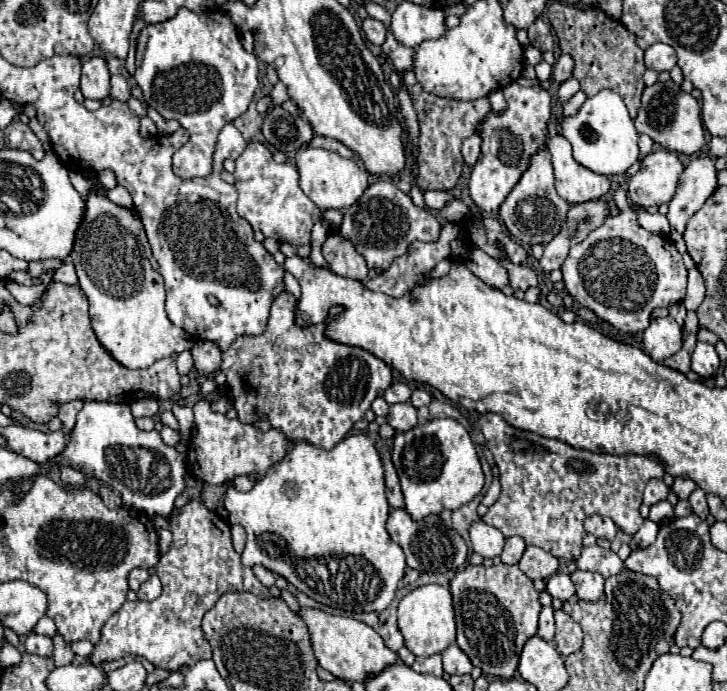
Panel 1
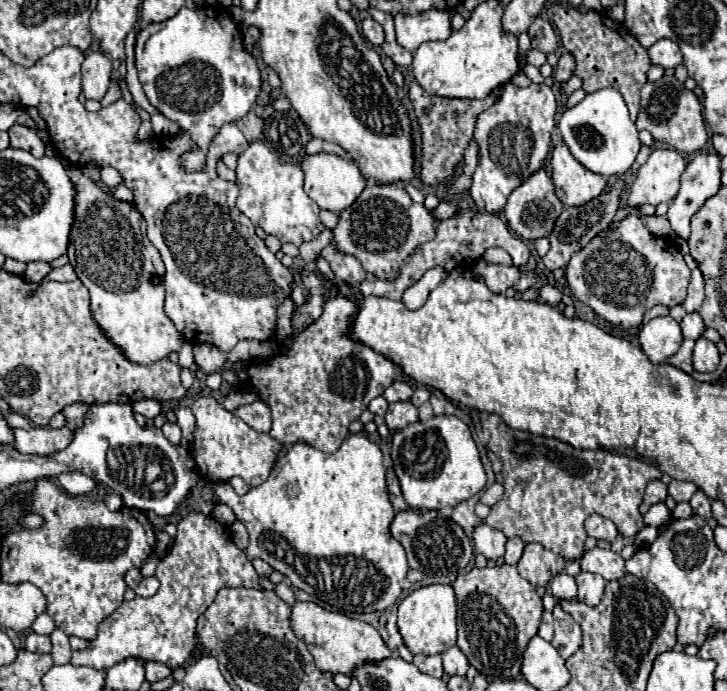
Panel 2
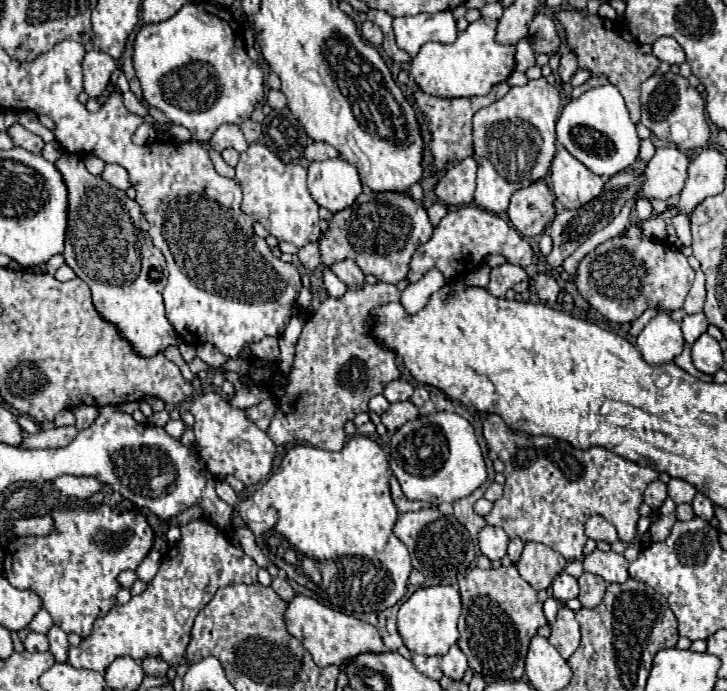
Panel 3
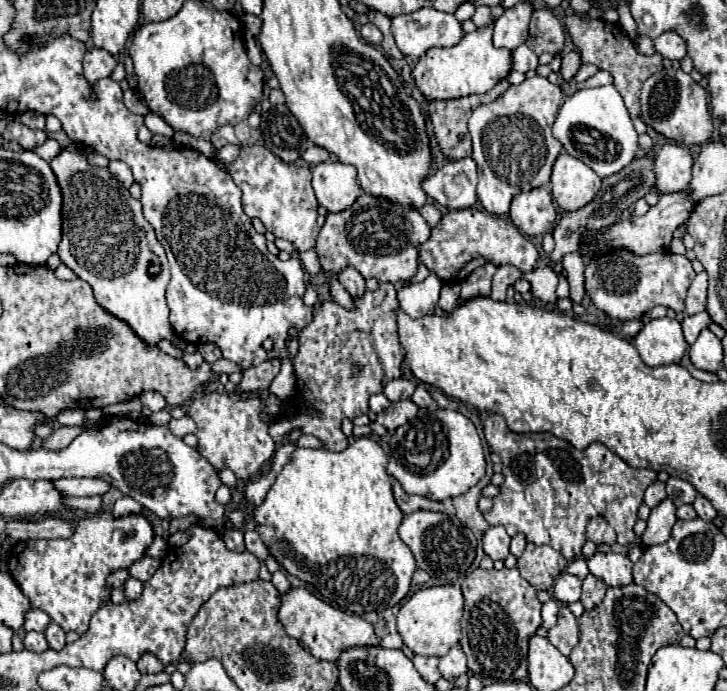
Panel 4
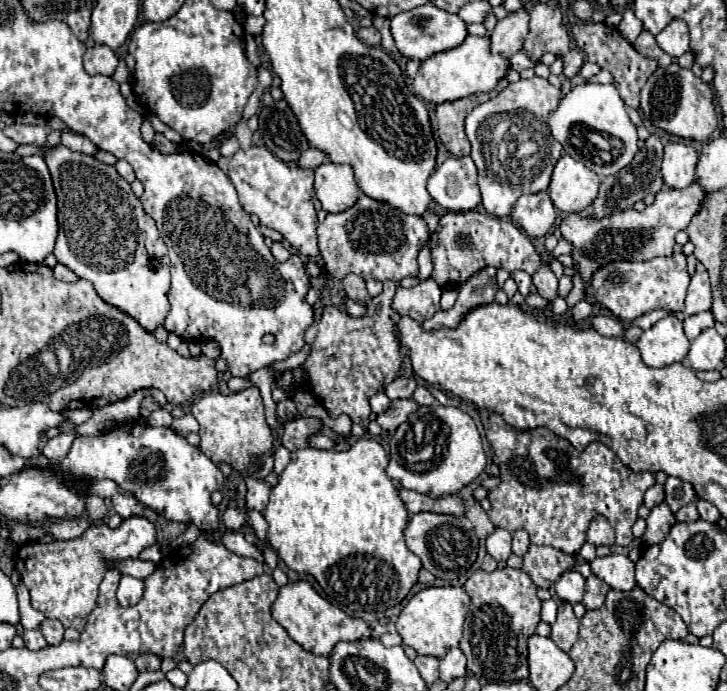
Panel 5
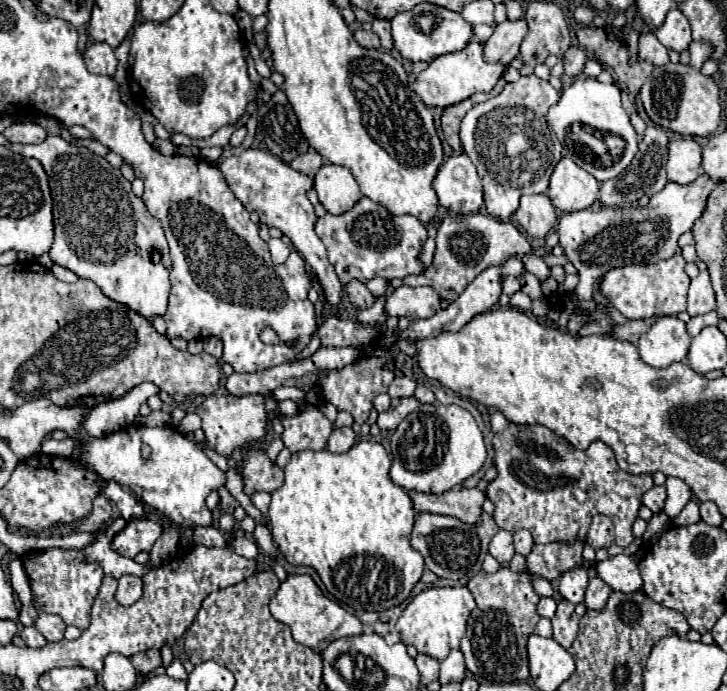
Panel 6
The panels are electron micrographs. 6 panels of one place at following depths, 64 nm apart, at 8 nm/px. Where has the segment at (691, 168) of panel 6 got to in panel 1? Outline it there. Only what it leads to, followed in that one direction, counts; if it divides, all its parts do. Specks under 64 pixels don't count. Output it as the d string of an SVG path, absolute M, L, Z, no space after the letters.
M670 150L650 152L642 160L640 170L630 178L628 198L644 208L670 202L676 192L678 176L682 174L682 170L684 166L676 152Z

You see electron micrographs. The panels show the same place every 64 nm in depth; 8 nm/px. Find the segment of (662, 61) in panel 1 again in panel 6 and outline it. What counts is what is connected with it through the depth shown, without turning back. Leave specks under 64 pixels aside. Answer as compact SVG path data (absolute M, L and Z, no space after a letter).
M670 10L666 14L666 20L660 28L656 28L656 38L666 46L676 52L682 52L688 48L692 42L692 32L690 32L690 22L682 14L682 10Z

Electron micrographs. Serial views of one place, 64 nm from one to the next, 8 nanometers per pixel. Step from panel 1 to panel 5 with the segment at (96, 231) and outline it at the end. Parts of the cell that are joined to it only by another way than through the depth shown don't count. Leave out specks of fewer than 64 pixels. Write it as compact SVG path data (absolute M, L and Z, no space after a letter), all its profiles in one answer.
M62 144L46 148L44 162L50 170L58 198L58 238L54 246L56 260L68 266L78 278L90 280L104 302L128 312L144 328L148 328L148 332L154 332L156 326L164 324L164 316L170 308L170 260L166 256L168 248L160 238L154 220L144 212L140 200L132 194L130 184L116 172L114 166L108 166L94 156L72 152Z

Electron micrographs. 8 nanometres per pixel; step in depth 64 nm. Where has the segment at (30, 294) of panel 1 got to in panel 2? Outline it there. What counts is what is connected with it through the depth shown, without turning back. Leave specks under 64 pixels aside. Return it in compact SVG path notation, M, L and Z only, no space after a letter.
M66 264L66 266L62 266L62 268L56 268L56 270L52 270L50 274L48 274L40 284L44 284L48 280L54 280L58 282L70 282L77 279L77 274L74 272L74 268L70 266L70 264Z

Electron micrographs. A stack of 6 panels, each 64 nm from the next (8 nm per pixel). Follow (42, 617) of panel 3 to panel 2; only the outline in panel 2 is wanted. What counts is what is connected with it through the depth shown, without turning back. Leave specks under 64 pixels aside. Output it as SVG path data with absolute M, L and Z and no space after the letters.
M46 612L40 614L40 616L34 620L34 624L32 624L32 630L34 630L36 634L50 634L54 628L56 628L56 626L54 626L54 620L52 620Z

